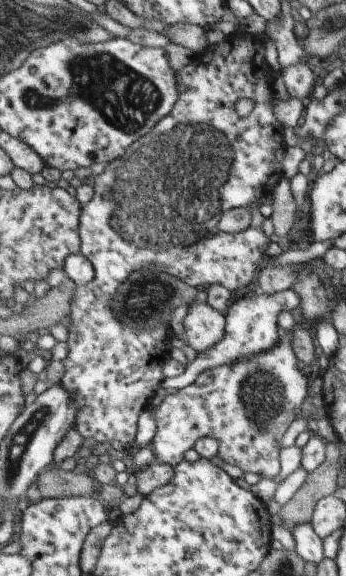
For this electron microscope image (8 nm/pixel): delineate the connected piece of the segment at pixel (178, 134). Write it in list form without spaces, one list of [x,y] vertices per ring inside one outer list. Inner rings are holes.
[[[234,32],[233,34],[225,37],[224,41],[215,45],[208,45],[207,48],[198,56],[193,56],[190,62],[186,64],[178,73],[179,79],[179,100],[175,103],[174,109],[171,114],[168,114],[147,136],[140,138],[129,150],[127,154],[121,158],[117,158],[113,162],[110,162],[106,166],[105,172],[92,177],[90,180],[95,186],[95,196],[93,200],[83,207],[82,212],[82,229],[80,234],[82,235],[82,254],[93,262],[95,268],[95,278],[93,282],[86,285],[78,285],[77,292],[74,292],[72,300],[72,324],[69,328],[69,336],[67,338],[67,344],[69,352],[67,357],[63,360],[65,366],[64,377],[61,379],[67,392],[73,394],[73,400],[79,408],[77,412],[77,426],[76,430],[81,434],[83,439],[95,439],[97,442],[133,442],[135,436],[137,436],[137,420],[139,416],[143,414],[143,410],[151,406],[151,398],[157,394],[157,390],[162,386],[162,382],[165,379],[163,376],[163,362],[170,358],[169,347],[171,347],[171,340],[173,334],[169,327],[165,324],[159,324],[155,330],[153,328],[147,328],[143,332],[137,332],[137,330],[131,330],[127,328],[125,324],[121,324],[121,320],[115,316],[111,304],[113,304],[113,298],[119,290],[119,286],[127,280],[128,276],[131,276],[131,272],[137,272],[145,266],[151,266],[153,262],[169,272],[171,276],[175,278],[181,278],[185,284],[189,286],[200,288],[203,284],[215,285],[223,284],[227,286],[231,292],[237,292],[237,290],[245,290],[257,276],[257,270],[267,264],[268,258],[265,255],[269,243],[275,238],[274,236],[267,236],[263,232],[263,222],[267,216],[267,211],[257,206],[257,202],[262,200],[267,195],[273,193],[282,178],[285,176],[283,170],[282,159],[287,154],[288,145],[286,144],[285,133],[288,131],[273,114],[273,108],[270,101],[275,99],[275,88],[273,87],[274,70],[271,64],[266,58],[266,44],[263,44],[261,40],[255,35]],[[243,98],[250,98],[255,102],[255,107],[251,111],[250,115],[246,118],[241,118],[237,114],[237,102],[243,100]],[[233,208],[251,208],[252,210],[252,221],[250,225],[241,232],[238,233],[227,233],[219,231],[217,229],[218,219],[227,212],[227,210],[233,210]]]

